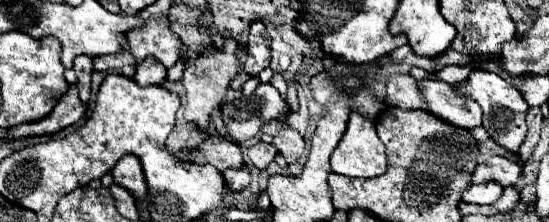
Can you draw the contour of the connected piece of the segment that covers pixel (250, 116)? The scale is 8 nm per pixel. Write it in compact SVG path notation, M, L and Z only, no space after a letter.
M260 83L254 91L254 95L250 99L234 99L226 105L222 105L222 121L226 127L226 135L224 139L236 145L242 145L254 137L258 137L262 133L262 127L270 121L276 121L278 117L286 117L290 113L290 105L288 101L278 93L276 87L272 87L270 83Z

